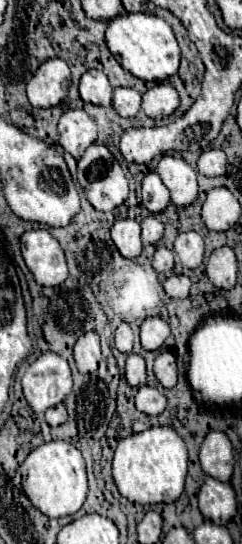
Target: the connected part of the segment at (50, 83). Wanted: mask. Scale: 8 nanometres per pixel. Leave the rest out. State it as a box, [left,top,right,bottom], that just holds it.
[26,60,70,108]

